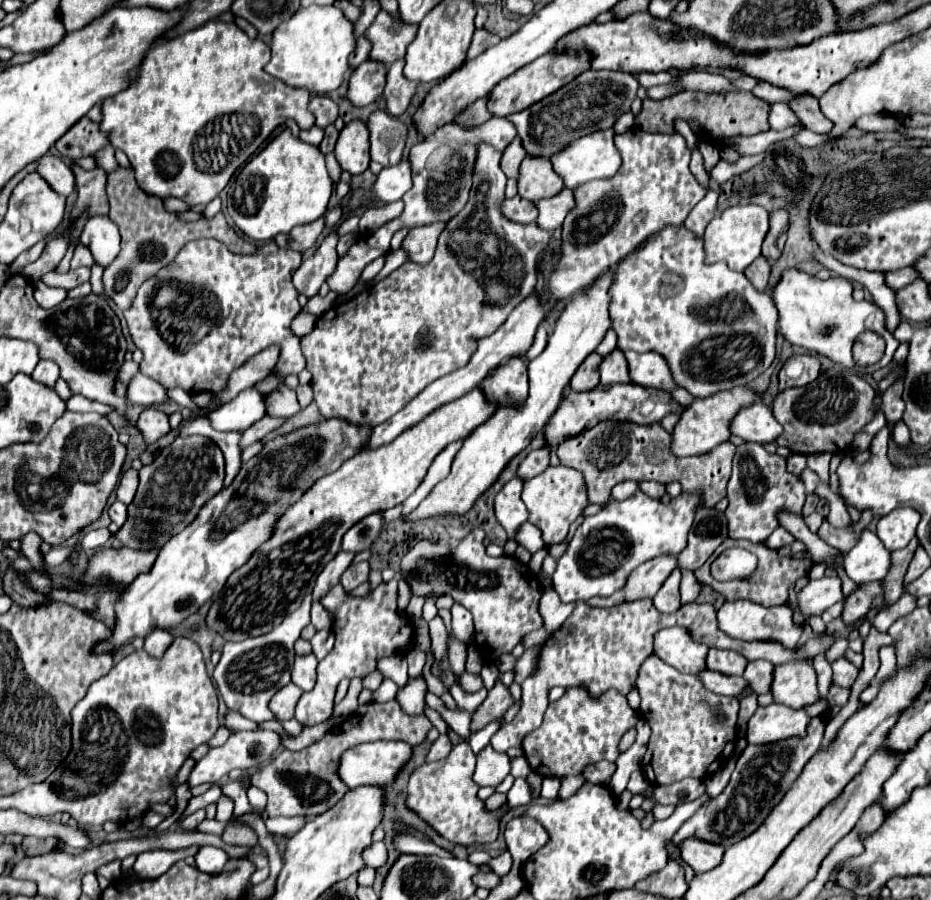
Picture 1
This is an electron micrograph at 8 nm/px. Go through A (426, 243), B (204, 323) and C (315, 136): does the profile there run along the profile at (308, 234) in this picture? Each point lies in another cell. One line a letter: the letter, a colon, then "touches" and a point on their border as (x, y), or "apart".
A: apart
B: touches (288, 248)
C: apart

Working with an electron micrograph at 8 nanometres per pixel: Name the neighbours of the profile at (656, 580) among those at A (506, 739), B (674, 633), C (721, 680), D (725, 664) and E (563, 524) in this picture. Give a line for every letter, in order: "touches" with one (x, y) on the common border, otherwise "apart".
A: touches (619, 604)
B: apart
C: apart
D: apart
E: apart

